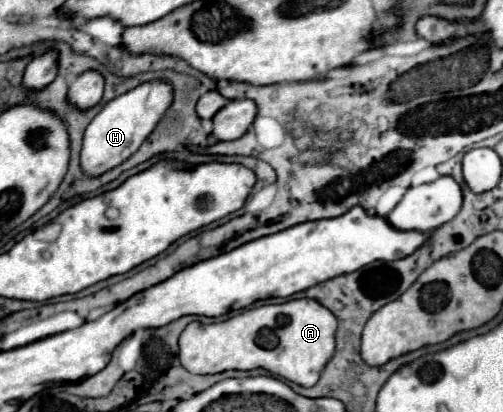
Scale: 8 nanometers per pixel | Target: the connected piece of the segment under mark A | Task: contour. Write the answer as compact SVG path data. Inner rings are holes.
M299 298L299 300L289 300L285 304L265 304L259 308L251 308L245 310L225 322L217 322L217 324L199 324L199 322L191 322L179 336L179 360L183 364L185 370L189 370L191 374L217 374L223 370L253 370L253 368L265 368L275 376L281 376L285 380L291 380L299 386L315 386L321 370L325 368L325 364L331 360L333 352L335 352L335 330L337 330L337 318L325 308L321 306L317 300L311 298ZM279 314L289 316L289 324L283 328L275 326L275 318ZM263 328L273 330L273 334L261 334Z

